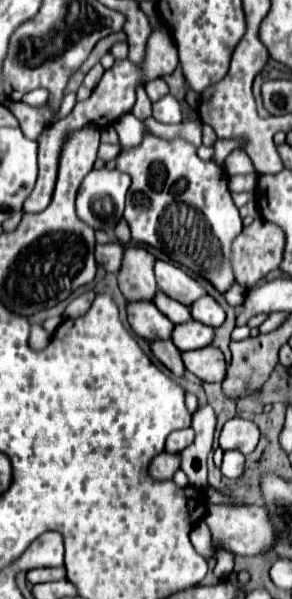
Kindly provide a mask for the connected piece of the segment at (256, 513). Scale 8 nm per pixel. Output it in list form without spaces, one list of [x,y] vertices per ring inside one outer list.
[[[209,506],[205,516],[207,526],[211,528],[213,546],[223,546],[239,556],[257,556],[273,548],[273,524],[269,524],[269,512],[263,506]]]

